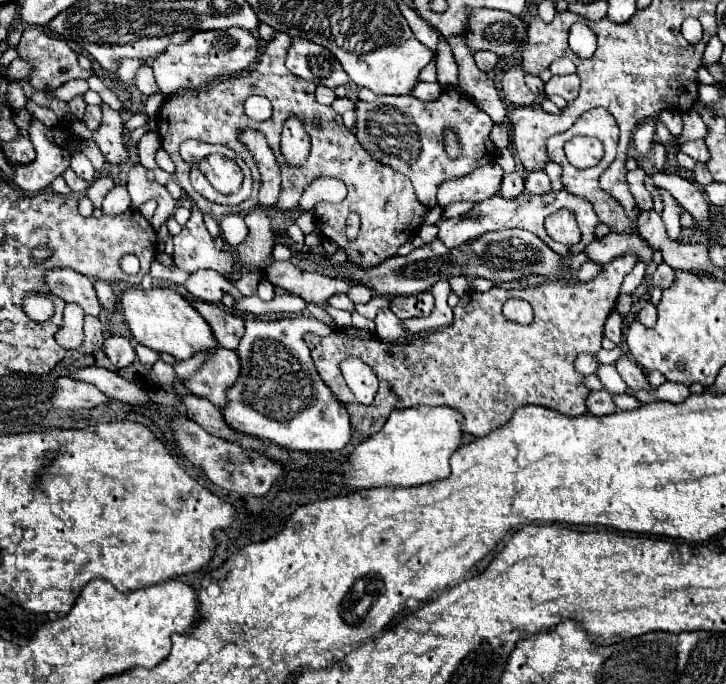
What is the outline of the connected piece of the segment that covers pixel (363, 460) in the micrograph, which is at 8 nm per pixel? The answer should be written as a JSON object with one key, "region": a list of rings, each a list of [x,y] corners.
{"region":[[[409,407],[393,411],[385,427],[359,443],[343,465],[347,491],[373,487],[413,487],[449,475],[449,457],[461,445],[463,415],[449,407]]]}

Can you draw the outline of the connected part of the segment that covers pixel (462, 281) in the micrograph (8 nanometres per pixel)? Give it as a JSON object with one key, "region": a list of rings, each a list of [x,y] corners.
{"region":[[[451,277],[451,279],[449,279],[449,285],[451,285],[451,291],[453,291],[457,297],[461,297],[463,293],[469,291],[469,281],[467,281],[465,277]]]}

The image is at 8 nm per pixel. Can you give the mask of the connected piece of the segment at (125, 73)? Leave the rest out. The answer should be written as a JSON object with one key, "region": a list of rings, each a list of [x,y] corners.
{"region":[[[123,59],[121,61],[121,67],[117,71],[119,79],[125,83],[125,85],[131,85],[133,83],[133,77],[135,77],[135,71],[143,65],[141,59]]]}

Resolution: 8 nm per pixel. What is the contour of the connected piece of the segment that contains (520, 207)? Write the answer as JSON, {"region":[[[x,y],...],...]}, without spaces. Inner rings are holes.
{"region":[[[523,191],[523,193],[521,193],[517,199],[513,199],[513,201],[507,201],[507,199],[503,199],[503,197],[497,193],[495,197],[477,203],[475,209],[471,211],[471,215],[441,221],[437,239],[443,241],[443,245],[447,245],[447,247],[453,249],[455,245],[463,245],[463,243],[467,243],[467,241],[471,241],[471,239],[487,233],[487,231],[525,229],[525,231],[535,233],[545,245],[549,245],[549,247],[551,247],[555,253],[559,253],[563,259],[571,259],[573,255],[581,253],[591,241],[595,241],[593,229],[595,229],[597,223],[599,223],[599,219],[597,219],[593,207],[589,205],[589,201],[587,201],[587,199],[579,199],[579,197],[571,195],[571,193],[559,195],[559,191],[551,191],[551,193],[547,193],[547,195],[533,195],[533,193],[529,193],[529,191]],[[559,209],[569,209],[569,211],[575,215],[577,225],[579,225],[579,229],[581,229],[581,241],[579,241],[577,245],[561,245],[561,243],[553,241],[553,239],[547,235],[547,231],[545,231],[545,227],[543,227],[543,221],[545,221],[545,217],[549,217],[553,211],[559,211]]]}

